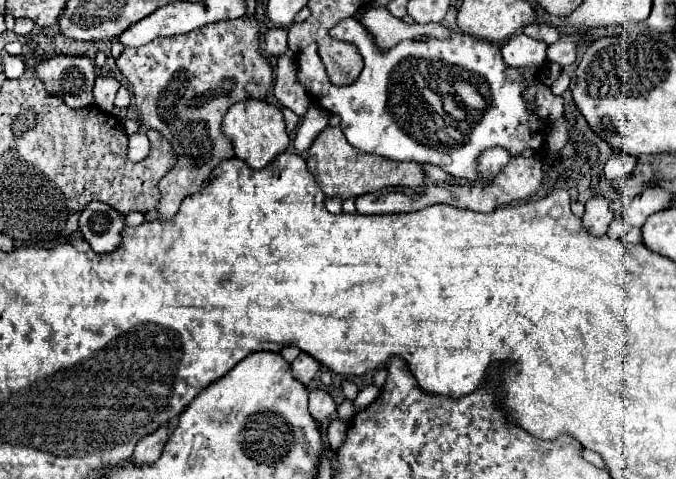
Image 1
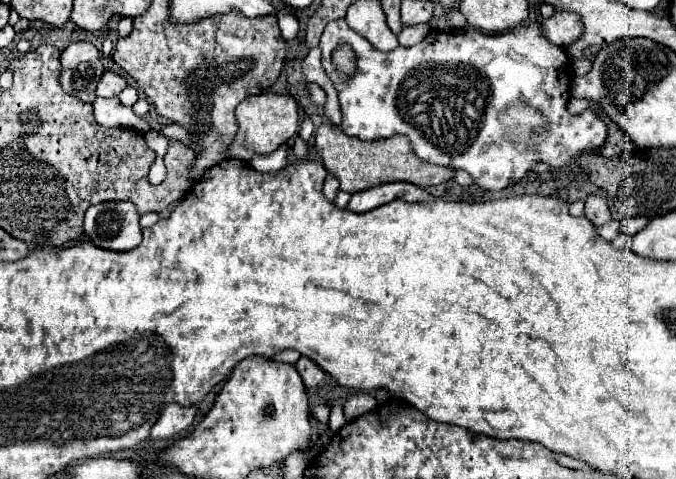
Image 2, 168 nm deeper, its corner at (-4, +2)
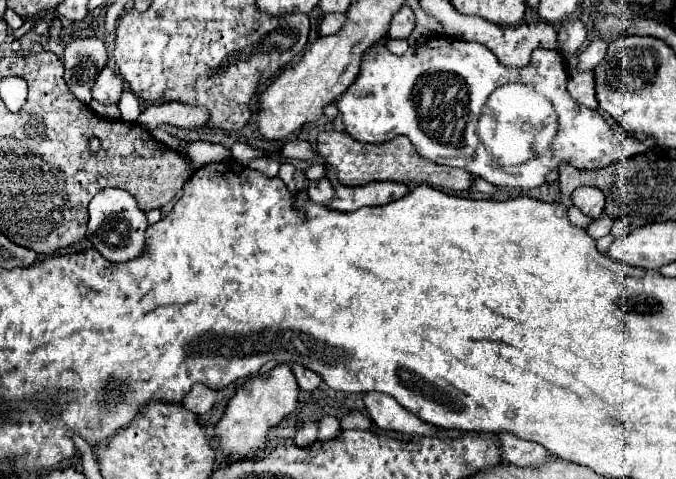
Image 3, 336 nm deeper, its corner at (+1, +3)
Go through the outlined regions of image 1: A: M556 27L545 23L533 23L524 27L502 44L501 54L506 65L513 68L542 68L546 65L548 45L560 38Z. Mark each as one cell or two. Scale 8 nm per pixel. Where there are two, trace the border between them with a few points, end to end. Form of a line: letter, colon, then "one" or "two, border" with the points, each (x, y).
A: two, border (520, 31), (541, 40), (547, 46)

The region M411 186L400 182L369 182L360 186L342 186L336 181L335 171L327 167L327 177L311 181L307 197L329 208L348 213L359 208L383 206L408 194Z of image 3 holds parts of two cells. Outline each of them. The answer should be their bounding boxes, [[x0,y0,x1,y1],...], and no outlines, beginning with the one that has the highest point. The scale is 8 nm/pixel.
[[327,167,411,213],[306,177,335,205]]

